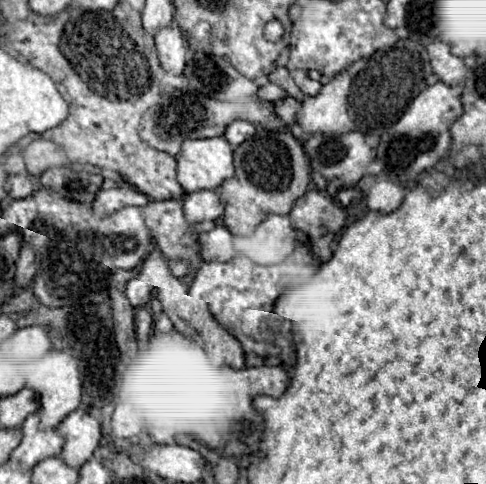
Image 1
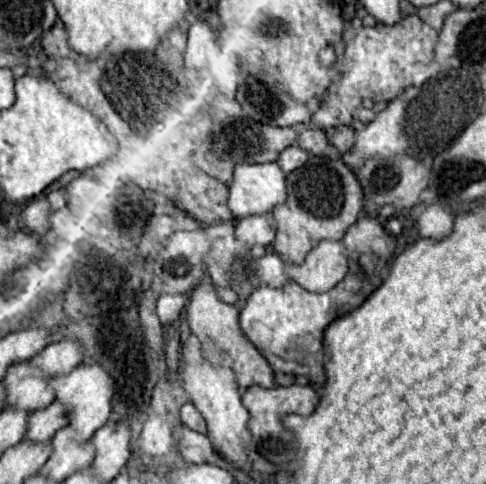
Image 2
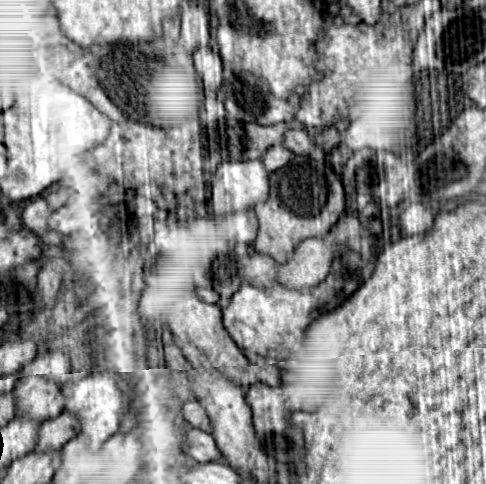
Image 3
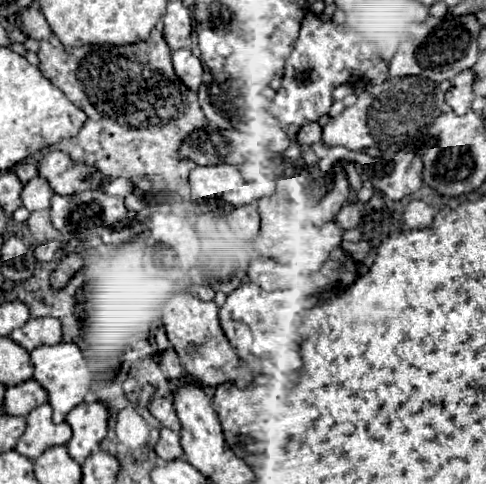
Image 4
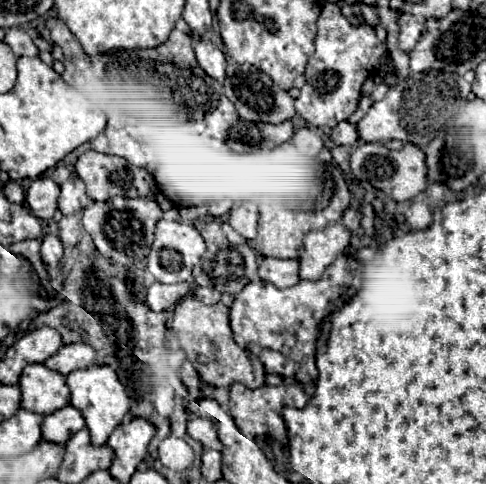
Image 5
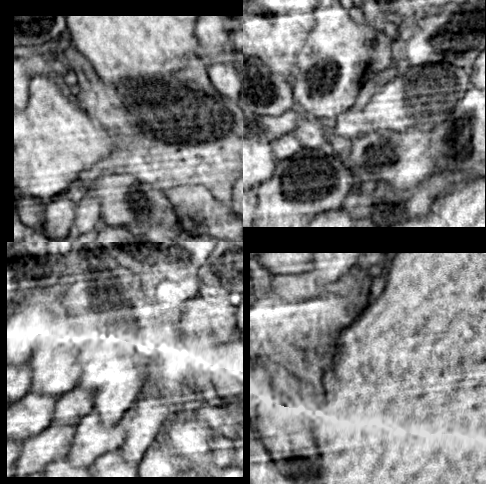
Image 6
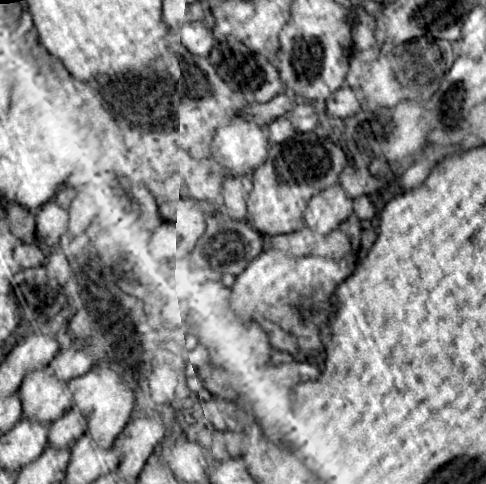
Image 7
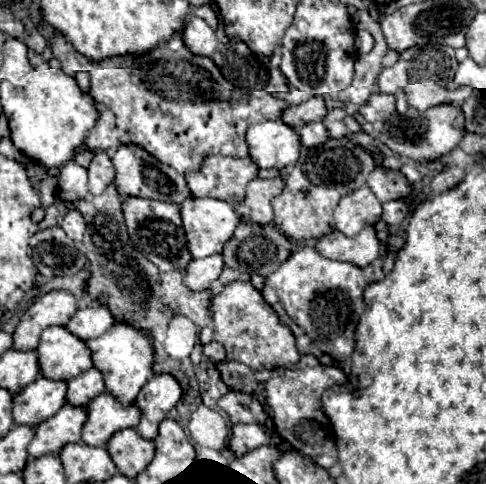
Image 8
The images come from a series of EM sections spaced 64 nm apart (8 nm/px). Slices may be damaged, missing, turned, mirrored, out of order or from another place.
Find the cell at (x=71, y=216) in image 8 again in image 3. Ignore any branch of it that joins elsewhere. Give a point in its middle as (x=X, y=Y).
(x=48, y=280)

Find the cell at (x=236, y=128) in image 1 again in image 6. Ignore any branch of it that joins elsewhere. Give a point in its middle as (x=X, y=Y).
(x=287, y=146)

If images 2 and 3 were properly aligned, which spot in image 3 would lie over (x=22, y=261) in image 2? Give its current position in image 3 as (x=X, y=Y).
(x=18, y=263)

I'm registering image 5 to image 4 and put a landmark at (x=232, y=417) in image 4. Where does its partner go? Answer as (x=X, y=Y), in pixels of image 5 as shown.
(x=247, y=417)

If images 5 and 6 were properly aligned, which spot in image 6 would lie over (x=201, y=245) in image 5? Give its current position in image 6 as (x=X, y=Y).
(x=207, y=244)

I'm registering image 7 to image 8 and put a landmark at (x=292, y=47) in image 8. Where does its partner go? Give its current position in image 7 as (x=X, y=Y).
(x=288, y=43)

